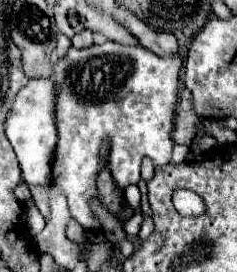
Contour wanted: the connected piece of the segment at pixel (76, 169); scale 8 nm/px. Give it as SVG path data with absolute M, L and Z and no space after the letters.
M104 42L100 46L90 46L84 50L70 48L68 56L54 64L54 82L58 86L58 144L56 156L52 162L54 184L62 188L68 198L72 218L84 230L98 230L100 222L88 208L88 200L96 198L96 174L100 170L100 144L104 138L110 138L110 158L108 168L120 188L140 182L140 162L148 156L154 166L164 166L172 156L172 120L178 100L178 74L182 70L182 54L174 52L170 56L156 56L144 46L124 46L118 42Z

